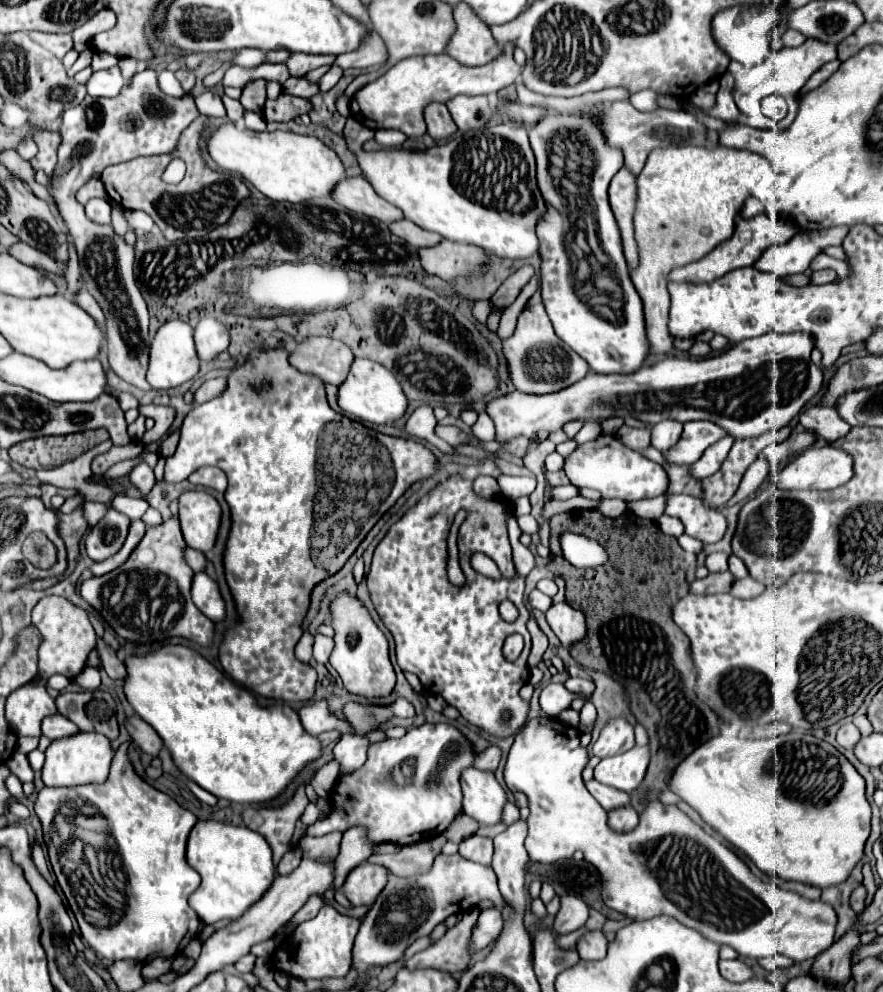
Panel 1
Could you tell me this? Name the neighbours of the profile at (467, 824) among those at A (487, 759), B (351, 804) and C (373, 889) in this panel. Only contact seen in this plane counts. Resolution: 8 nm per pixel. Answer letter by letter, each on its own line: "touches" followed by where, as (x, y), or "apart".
A: apart
B: touches (453, 821)
C: apart

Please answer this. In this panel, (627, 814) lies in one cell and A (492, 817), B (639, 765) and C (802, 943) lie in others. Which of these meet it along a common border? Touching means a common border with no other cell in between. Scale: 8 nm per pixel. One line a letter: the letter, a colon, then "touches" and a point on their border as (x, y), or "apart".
A: apart
B: apart
C: touches (624, 832)

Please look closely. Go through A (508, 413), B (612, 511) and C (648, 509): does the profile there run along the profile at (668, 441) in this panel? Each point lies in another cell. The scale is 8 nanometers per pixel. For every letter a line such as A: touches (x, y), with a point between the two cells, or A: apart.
A: touches (667, 419)
B: apart
C: apart

